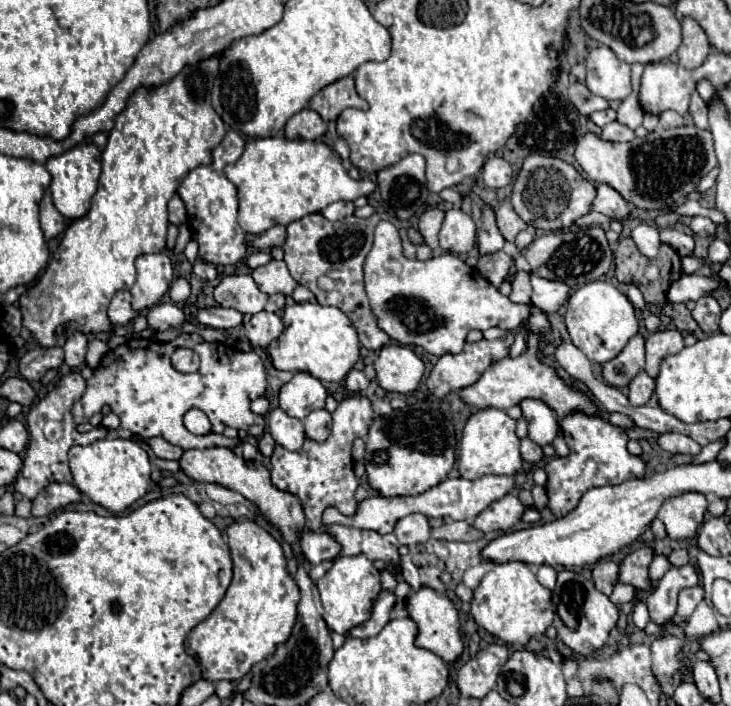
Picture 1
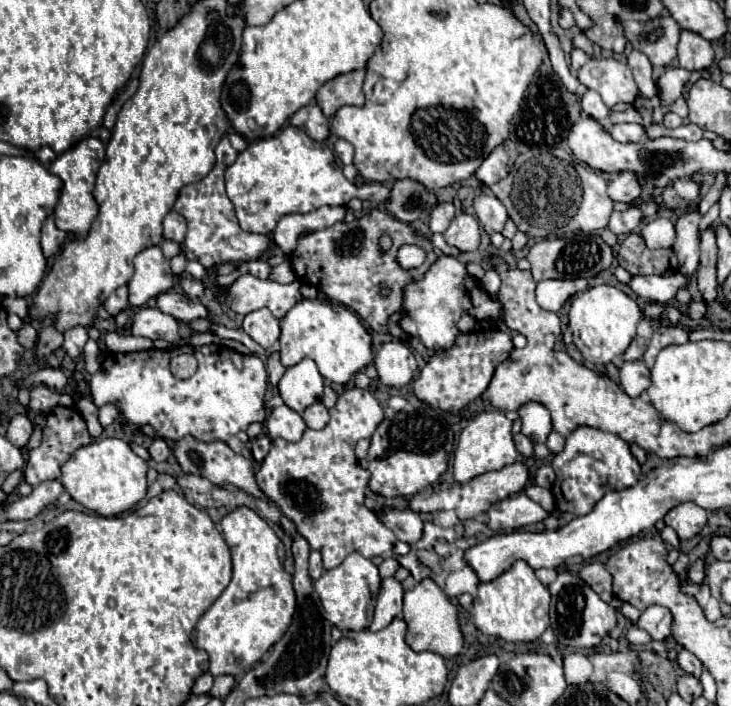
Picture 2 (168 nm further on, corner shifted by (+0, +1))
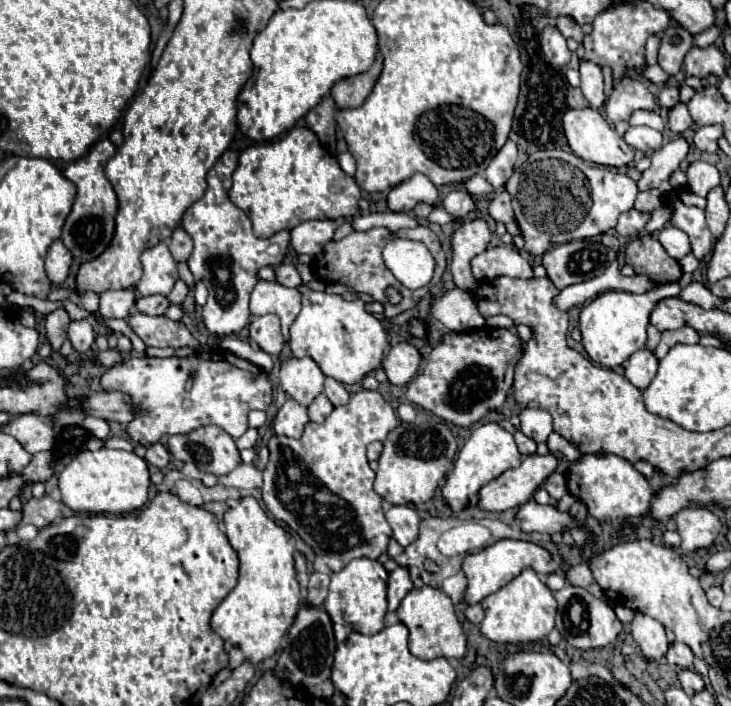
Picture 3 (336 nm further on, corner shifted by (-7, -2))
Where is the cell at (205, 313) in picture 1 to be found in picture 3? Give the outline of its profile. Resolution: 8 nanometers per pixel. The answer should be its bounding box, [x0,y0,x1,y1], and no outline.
[134,296,168,316]

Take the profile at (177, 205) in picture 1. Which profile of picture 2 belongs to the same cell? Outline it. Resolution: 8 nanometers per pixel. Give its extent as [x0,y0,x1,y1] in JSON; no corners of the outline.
[163,211,185,243]

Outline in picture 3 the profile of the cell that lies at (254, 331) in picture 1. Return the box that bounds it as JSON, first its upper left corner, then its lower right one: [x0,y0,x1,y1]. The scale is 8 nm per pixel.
[250,314,284,354]

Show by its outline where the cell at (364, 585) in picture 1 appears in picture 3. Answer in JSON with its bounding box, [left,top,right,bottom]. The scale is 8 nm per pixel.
[324,558,388,634]

